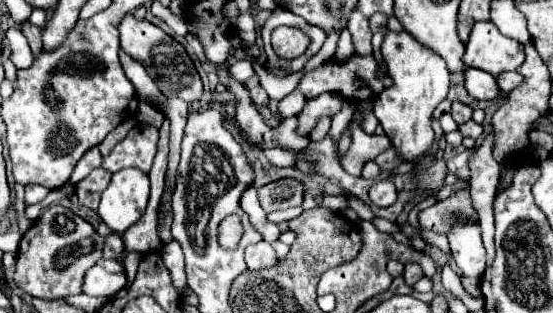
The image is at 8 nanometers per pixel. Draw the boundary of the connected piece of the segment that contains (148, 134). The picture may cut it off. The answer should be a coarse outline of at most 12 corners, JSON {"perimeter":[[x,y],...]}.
{"perimeter":[[135,125],[103,159],[115,173],[137,167],[149,173],[159,131]]}

